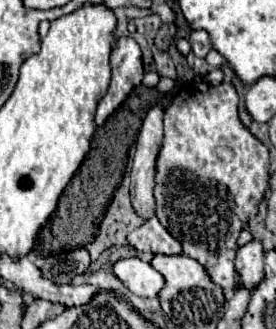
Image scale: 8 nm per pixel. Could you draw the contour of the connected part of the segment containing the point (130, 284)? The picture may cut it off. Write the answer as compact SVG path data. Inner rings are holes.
M138 257L120 259L114 265L114 273L124 283L124 287L138 297L158 297L160 289L164 287L164 277L150 263L140 261Z

